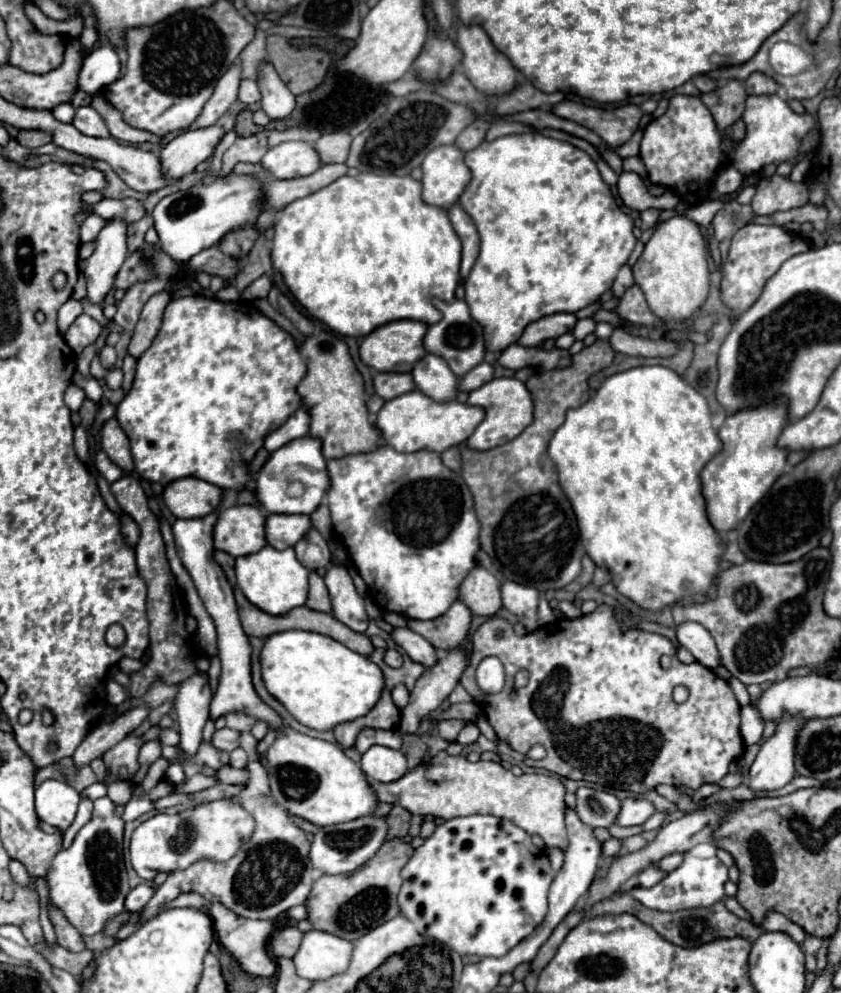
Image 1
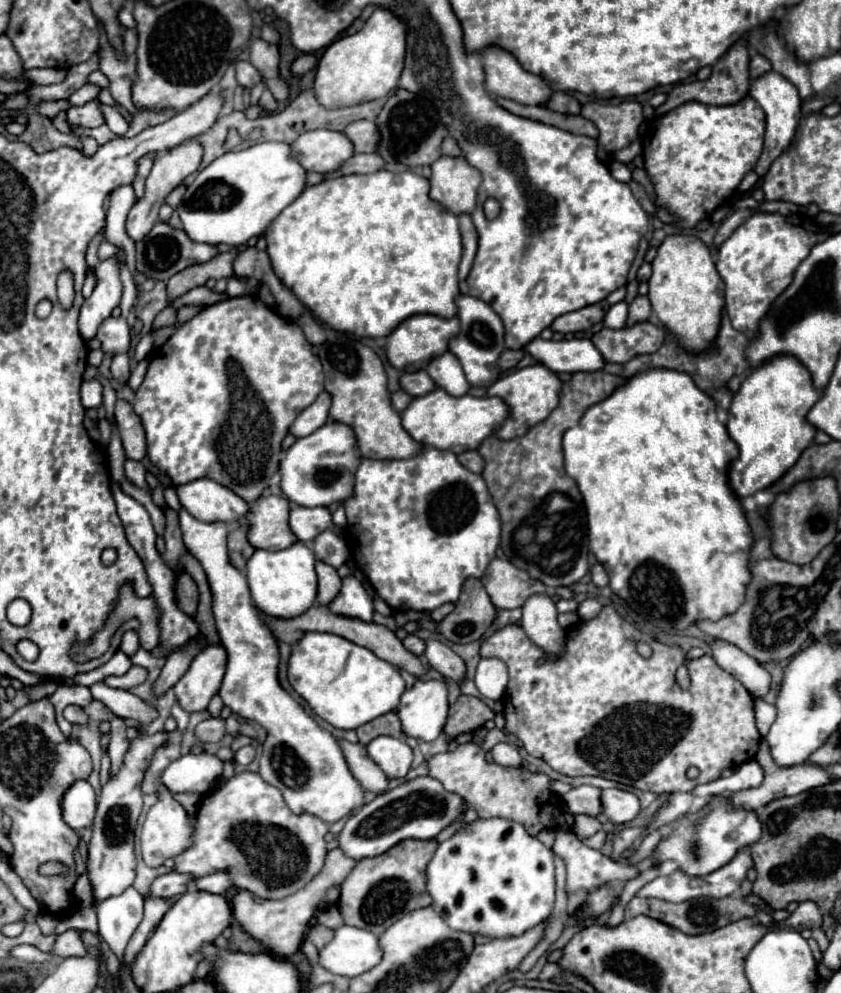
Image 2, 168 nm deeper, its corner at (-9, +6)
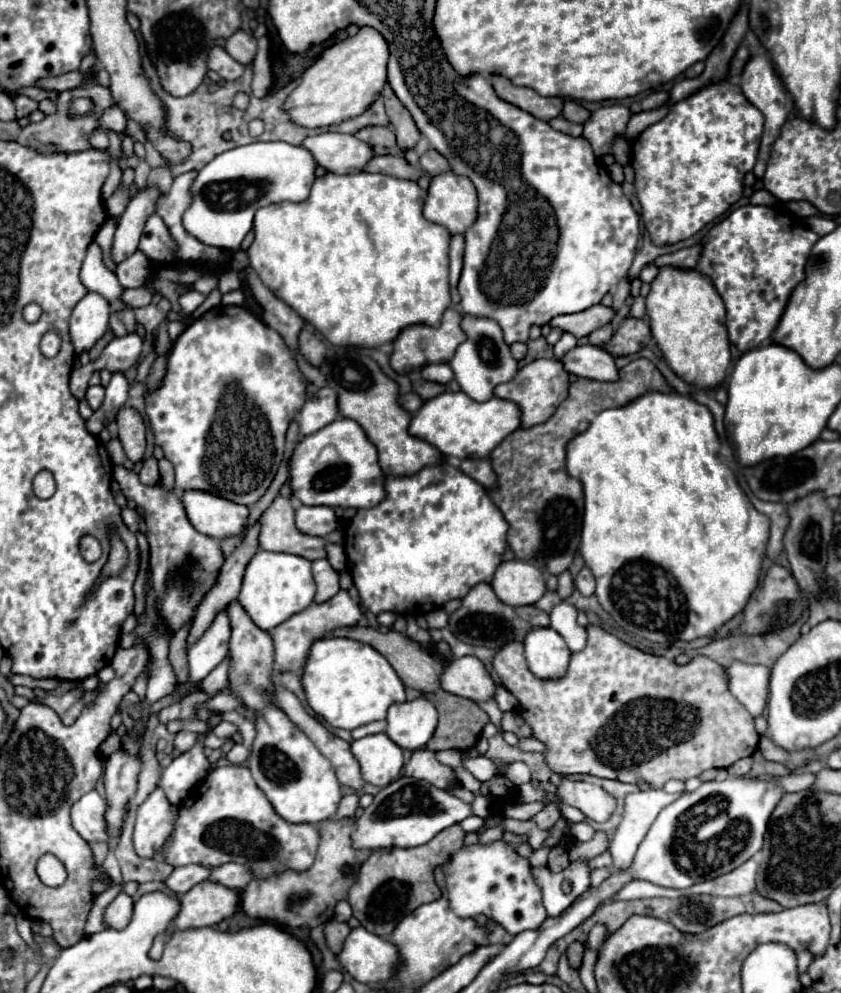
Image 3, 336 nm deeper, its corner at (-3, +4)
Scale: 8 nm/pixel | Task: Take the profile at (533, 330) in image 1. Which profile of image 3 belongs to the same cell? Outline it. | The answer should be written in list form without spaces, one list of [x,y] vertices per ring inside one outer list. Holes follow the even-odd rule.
[[[594,305],[586,311],[580,313],[570,313],[570,315],[558,315],[550,321],[552,329],[562,329],[572,333],[574,337],[584,337],[590,335],[594,329],[610,323],[614,317],[612,307],[604,307],[604,305]]]

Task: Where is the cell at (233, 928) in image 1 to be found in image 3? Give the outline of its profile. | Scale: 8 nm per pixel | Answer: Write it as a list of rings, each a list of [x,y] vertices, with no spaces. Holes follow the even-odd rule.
[[[340,819],[340,821],[326,821],[320,827],[320,847],[316,853],[314,865],[304,873],[286,871],[284,875],[276,875],[272,879],[252,879],[242,895],[240,895],[240,907],[250,919],[258,919],[264,923],[274,923],[282,927],[298,927],[300,923],[316,925],[322,923],[320,915],[326,911],[326,921],[332,919],[334,905],[340,899],[346,899],[348,887],[356,881],[360,863],[368,859],[370,851],[356,851],[352,849],[350,833],[354,827],[354,819]]]

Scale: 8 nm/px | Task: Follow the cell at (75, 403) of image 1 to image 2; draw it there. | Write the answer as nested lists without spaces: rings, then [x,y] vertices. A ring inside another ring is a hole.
[[[98,379],[92,381],[84,381],[82,383],[82,405],[86,409],[90,407],[100,407],[102,403],[102,385]]]

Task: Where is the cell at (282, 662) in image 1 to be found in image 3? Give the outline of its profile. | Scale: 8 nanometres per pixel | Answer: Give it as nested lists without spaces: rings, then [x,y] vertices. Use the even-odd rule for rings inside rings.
[[[324,637],[314,641],[300,681],[314,713],[328,725],[350,731],[360,725],[386,719],[386,711],[392,703],[406,701],[404,683],[392,665],[376,649],[354,639]]]

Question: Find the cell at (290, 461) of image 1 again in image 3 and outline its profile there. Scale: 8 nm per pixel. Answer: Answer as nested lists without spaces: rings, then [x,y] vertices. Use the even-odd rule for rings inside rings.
[[[338,417],[320,431],[302,437],[290,457],[288,469],[290,469],[292,493],[304,505],[368,509],[380,503],[380,499],[384,499],[384,487],[380,483],[384,475],[378,467],[376,447],[368,443],[368,437],[364,435],[364,431],[360,431],[360,425],[352,419]],[[328,449],[334,451],[334,457],[326,459],[324,465],[320,463],[320,455]],[[308,477],[310,477],[310,485],[308,485]]]

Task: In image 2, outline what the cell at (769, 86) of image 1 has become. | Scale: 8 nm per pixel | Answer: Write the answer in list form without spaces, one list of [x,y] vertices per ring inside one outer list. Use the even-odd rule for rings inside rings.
[[[758,53],[758,55],[754,55],[754,57],[750,59],[750,79],[756,79],[756,77],[764,75],[764,73],[766,73],[766,71],[770,71],[770,69],[772,69],[770,61],[768,61],[766,57],[762,57],[760,53]]]

